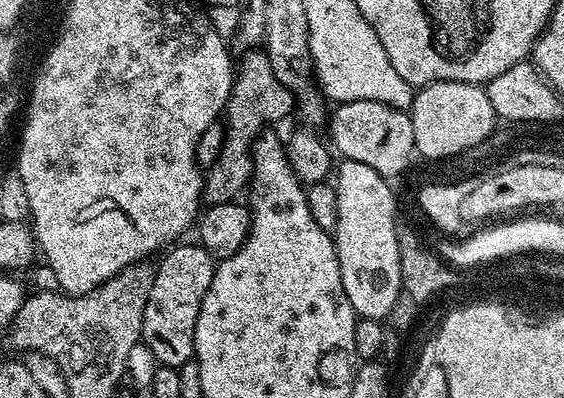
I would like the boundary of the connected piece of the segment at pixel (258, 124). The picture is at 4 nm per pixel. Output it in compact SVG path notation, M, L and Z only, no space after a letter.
M248 50L243 53L244 61L239 61L238 71L232 81L232 94L226 109L224 145L219 160L207 169L202 180L202 200L205 205L230 203L236 195L245 191L252 179L252 144L265 131L267 120L280 120L293 115L294 97L285 84L278 82L268 61L267 51Z

